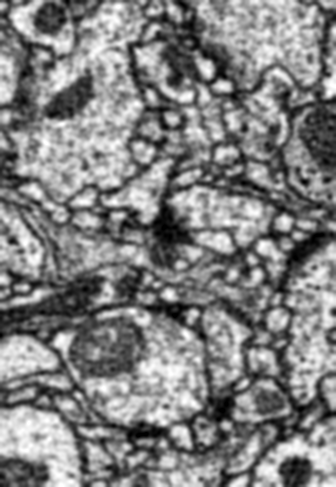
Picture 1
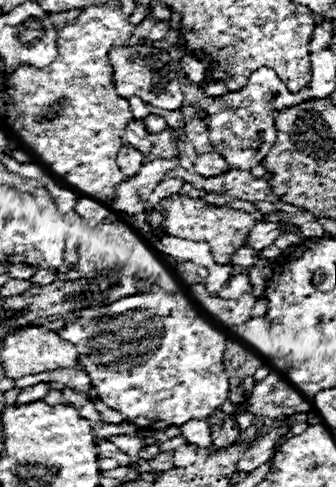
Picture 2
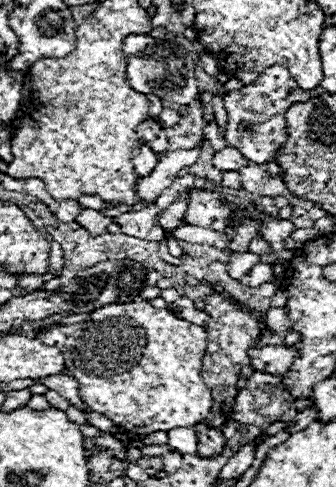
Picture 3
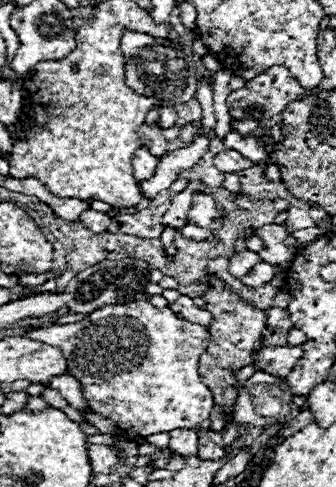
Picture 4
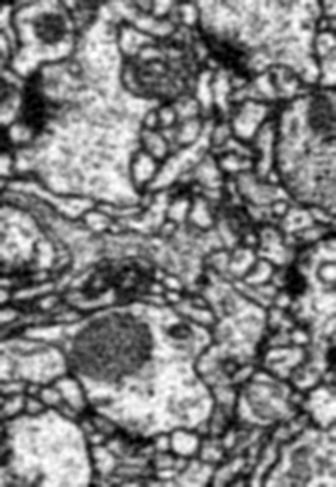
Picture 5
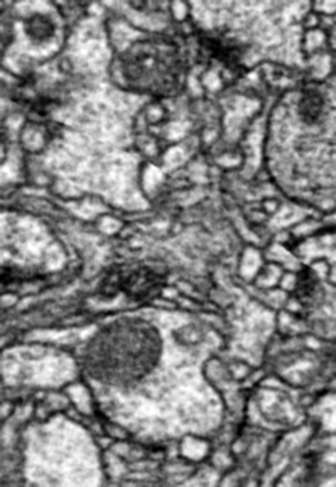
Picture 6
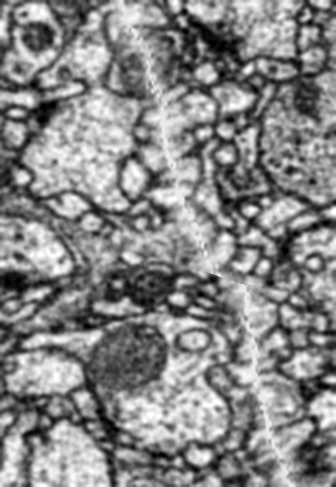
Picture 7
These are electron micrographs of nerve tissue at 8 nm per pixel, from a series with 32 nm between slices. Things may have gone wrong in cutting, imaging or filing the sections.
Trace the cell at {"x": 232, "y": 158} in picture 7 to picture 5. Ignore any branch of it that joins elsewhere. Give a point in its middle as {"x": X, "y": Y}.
{"x": 233, "y": 164}

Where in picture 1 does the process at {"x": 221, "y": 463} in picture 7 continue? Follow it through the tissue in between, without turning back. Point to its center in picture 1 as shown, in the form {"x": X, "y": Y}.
{"x": 206, "y": 431}

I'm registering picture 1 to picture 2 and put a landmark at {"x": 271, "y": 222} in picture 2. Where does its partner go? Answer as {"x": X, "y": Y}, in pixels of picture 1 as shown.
{"x": 287, "y": 215}

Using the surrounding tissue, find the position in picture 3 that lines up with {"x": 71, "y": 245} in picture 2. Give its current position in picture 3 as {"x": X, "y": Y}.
{"x": 53, "y": 256}

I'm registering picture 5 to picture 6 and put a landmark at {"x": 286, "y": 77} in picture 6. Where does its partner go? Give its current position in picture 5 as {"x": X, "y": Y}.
{"x": 296, "y": 81}

